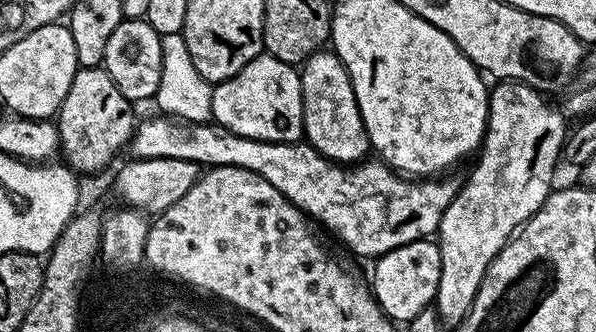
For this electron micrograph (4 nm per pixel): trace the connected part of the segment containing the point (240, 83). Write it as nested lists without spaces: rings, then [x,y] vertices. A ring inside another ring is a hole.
[[[269,55],[252,59],[233,79],[213,86],[211,115],[217,124],[241,137],[289,145],[301,142],[304,103],[299,70]]]

